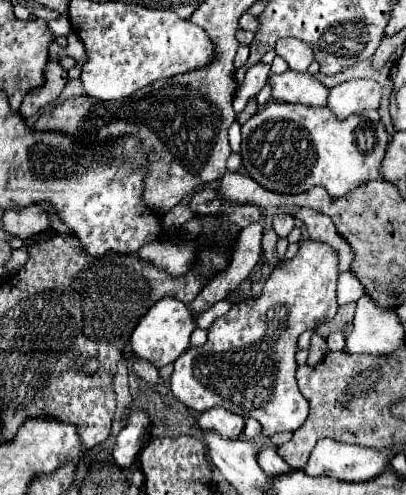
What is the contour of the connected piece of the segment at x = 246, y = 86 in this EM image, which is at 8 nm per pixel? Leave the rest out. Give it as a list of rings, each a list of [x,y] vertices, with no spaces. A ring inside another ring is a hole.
[[[259,62],[259,64],[255,64],[255,66],[251,66],[251,68],[247,70],[245,80],[239,84],[239,88],[235,90],[235,96],[233,96],[233,110],[235,110],[237,114],[245,108],[247,100],[253,98],[253,96],[257,96],[259,90],[265,86],[267,76],[269,76],[269,68],[271,68],[271,66]]]

